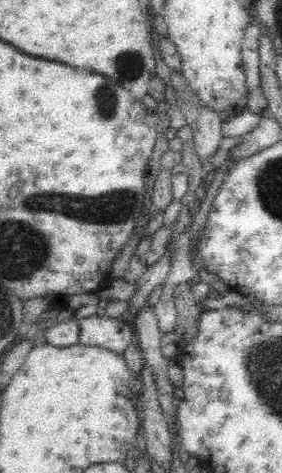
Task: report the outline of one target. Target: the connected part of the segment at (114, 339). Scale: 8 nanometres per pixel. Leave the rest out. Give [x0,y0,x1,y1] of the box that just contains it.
[78,316,135,355]

